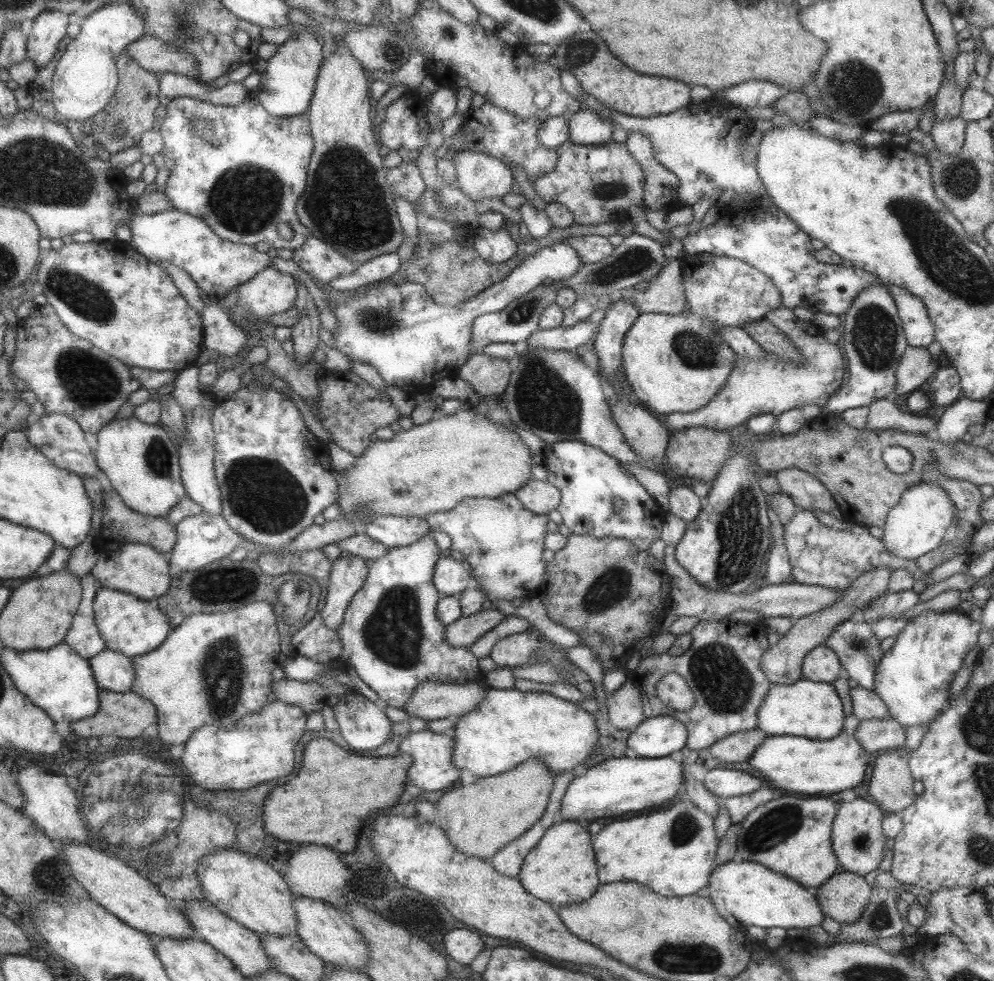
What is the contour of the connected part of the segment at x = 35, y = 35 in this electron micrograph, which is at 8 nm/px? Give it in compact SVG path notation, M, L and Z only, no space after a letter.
M56 10L37 14L26 36L26 58L39 69L56 53L57 44L66 35L68 16Z

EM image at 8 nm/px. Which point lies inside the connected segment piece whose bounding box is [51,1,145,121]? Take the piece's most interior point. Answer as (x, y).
(85, 78)

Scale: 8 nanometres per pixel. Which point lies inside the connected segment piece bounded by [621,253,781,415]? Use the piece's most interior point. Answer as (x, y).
(673, 363)

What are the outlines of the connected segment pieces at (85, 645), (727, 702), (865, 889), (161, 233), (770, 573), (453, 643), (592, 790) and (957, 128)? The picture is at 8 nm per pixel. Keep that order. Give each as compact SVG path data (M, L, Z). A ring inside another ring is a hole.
M86 573L80 578L81 599L74 618L67 629L62 643L84 659L89 659L106 649L104 640L95 626L92 604L99 588L103 586Z
M700 620L690 630L691 646L683 654L670 656L661 653L643 657L636 666L637 670L630 673L635 674L635 682L647 674L663 676L665 673L675 673L686 680L694 696L693 706L689 710L672 712L657 697L643 697L642 711L645 719L671 716L681 722L687 729L685 745L693 753L711 746L727 735L755 729L757 709L770 687L769 680L759 670L761 656L770 647L767 637L761 632L750 634L750 627L744 628L743 636L733 636L731 628L729 632L723 632L723 627L724 624L720 621Z
M843 871L833 873L812 892L823 916L843 924L859 919L871 896L871 888L863 875Z
M167 209L153 214L135 212L129 219L132 234L130 246L147 260L161 266L171 263L185 271L195 281L206 302L213 302L227 295L230 288L247 282L257 272L270 266L267 254L257 252L253 246L222 240L200 218L177 209Z
M771 508L767 510L769 517L769 534L773 542L771 550L765 555L767 557L764 580L766 584L782 584L792 582L791 564L785 548L785 538L783 538L783 523L777 518L777 514Z
M481 610L476 614L460 617L445 628L443 639L453 648L469 648L482 634L497 627L506 616L495 610Z
M625 756L609 758L603 764L589 768L585 776L573 778L562 794L562 808L559 808L559 820L575 818L605 818L607 814L637 812L671 800L679 784L683 782L683 764L669 756L659 758L628 758Z
M959 117L949 120L933 121L929 135L935 143L936 151L945 155L956 155L964 142L967 122Z

